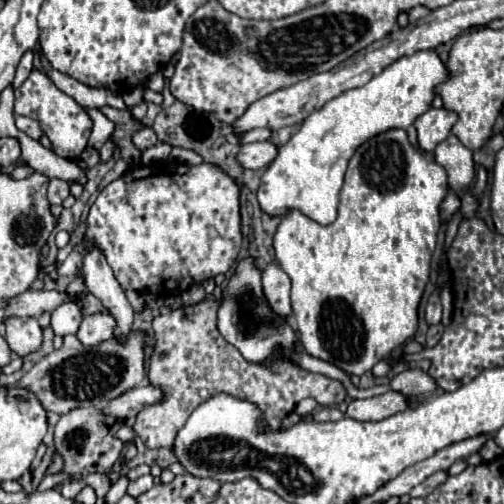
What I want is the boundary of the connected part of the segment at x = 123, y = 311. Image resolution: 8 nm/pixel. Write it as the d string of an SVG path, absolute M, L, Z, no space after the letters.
M97 246L87 250L83 256L83 276L89 292L95 294L105 304L105 308L115 316L117 320L115 334L125 338L131 332L133 308L127 302L125 292L119 286L117 278L113 276L111 266L103 258L103 252Z

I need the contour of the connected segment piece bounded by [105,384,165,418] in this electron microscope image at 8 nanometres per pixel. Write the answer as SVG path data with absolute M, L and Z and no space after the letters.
M141 386L141 388L131 388L125 394L121 394L119 398L111 400L105 406L105 414L117 416L117 418L131 418L137 416L139 410L159 404L165 398L163 390L159 390L159 386Z

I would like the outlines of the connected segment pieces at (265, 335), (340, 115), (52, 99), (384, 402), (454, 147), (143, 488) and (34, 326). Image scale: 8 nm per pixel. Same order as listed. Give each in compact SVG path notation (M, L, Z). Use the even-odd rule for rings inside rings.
M243 258L235 262L235 270L221 292L221 304L217 310L217 328L221 336L233 344L247 362L259 366L271 366L275 362L289 360L293 362L293 346L299 342L299 332L291 322L267 306L267 298L261 288L261 270L255 264L255 258Z
M421 50L395 60L365 86L343 92L341 96L315 110L291 140L279 148L277 158L267 166L257 200L261 208L275 216L287 210L301 210L319 224L331 224L337 218L343 174L353 152L371 136L389 128L407 130L417 116L431 108L435 88L447 82L449 70L437 50Z
M33 70L29 78L23 82L23 86L15 90L15 114L39 120L47 138L53 144L53 150L67 160L77 158L87 146L91 134L91 118L87 116L83 106L79 106L71 96L61 92L53 84L53 80L39 70Z
M389 390L387 394L367 398L367 400L351 400L347 408L347 416L355 420L383 420L397 412L403 412L409 408L407 396Z
M449 136L435 148L435 162L445 168L449 176L449 186L453 190L463 190L471 184L475 176L473 154L467 146L459 142L457 136Z
M147 474L147 476L141 476L141 478L133 480L133 482L129 484L129 488L127 488L127 494L129 494L129 496L139 496L139 494L147 492L151 486L153 486L153 476Z
M11 318L5 322L7 334L5 340L17 356L27 356L37 352L43 346L43 328L37 324L37 320L19 320Z

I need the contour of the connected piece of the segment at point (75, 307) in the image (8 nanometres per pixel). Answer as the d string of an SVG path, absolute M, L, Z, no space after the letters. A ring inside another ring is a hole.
M69 300L69 302L63 302L61 306L57 306L53 310L53 314L51 314L51 328L59 336L75 334L79 330L79 326L81 326L83 318L85 318L85 312L83 312L81 302Z

